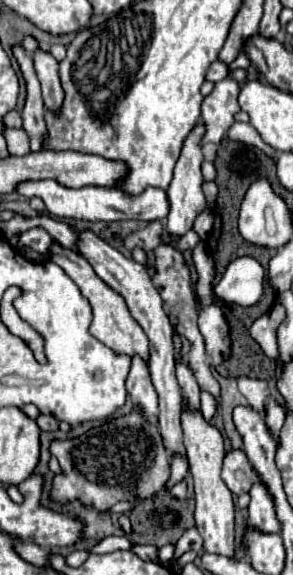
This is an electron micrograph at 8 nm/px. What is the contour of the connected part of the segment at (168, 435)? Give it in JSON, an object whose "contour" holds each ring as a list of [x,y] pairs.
{"contour":[[[82,230],[78,232],[76,238],[76,248],[78,252],[90,262],[90,266],[94,268],[94,272],[112,288],[116,290],[120,296],[126,298],[126,304],[130,308],[130,314],[136,318],[136,322],[144,328],[148,340],[150,340],[150,360],[148,360],[148,368],[152,374],[152,384],[158,392],[160,398],[160,414],[158,414],[158,426],[160,426],[160,434],[164,438],[166,450],[168,452],[176,452],[176,454],[184,454],[184,446],[182,446],[182,428],[180,428],[180,386],[176,380],[176,366],[174,366],[174,328],[170,326],[170,320],[166,318],[166,312],[162,310],[162,298],[158,294],[158,290],[154,288],[146,268],[138,262],[134,262],[132,258],[122,256],[116,248],[112,248],[108,242],[104,242],[100,236],[96,236],[92,230]]]}

